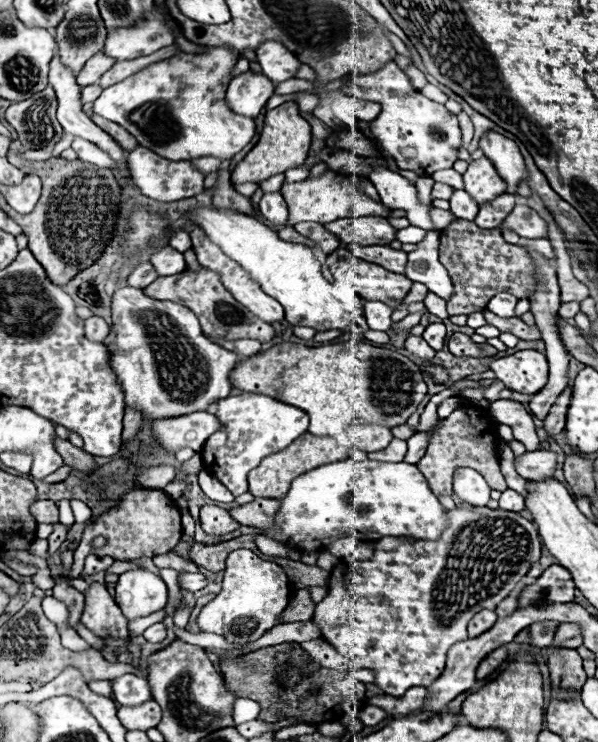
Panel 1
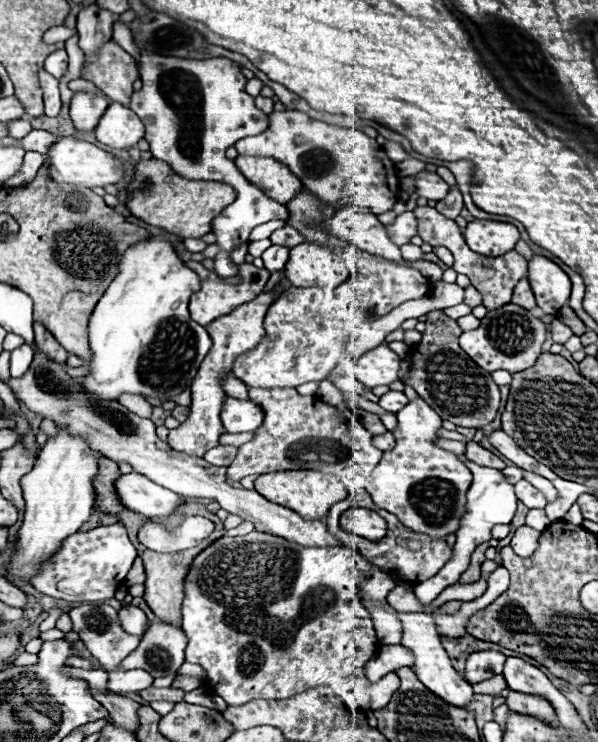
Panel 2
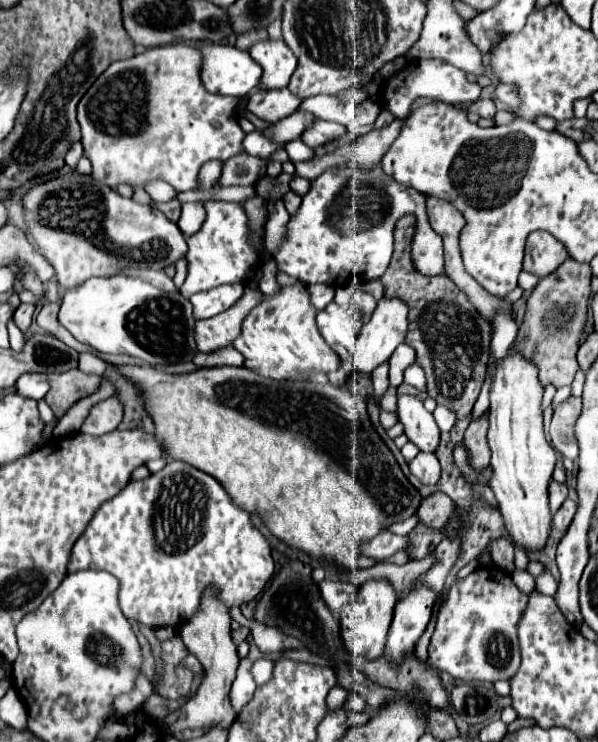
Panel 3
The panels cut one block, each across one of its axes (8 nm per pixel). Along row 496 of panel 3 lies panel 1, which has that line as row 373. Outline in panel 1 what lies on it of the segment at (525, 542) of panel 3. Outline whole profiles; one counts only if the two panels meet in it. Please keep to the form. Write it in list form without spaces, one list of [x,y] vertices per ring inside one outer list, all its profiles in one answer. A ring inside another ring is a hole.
[[[520,350],[512,356],[498,358],[490,364],[496,378],[506,384],[506,388],[520,394],[536,394],[548,382],[546,356],[536,350]]]

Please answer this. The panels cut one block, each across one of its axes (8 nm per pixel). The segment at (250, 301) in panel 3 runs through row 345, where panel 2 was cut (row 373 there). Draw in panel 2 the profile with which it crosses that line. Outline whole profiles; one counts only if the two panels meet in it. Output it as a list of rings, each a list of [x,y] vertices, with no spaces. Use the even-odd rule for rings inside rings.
[[[262,292],[260,296],[256,296],[254,300],[250,300],[248,304],[242,304],[240,308],[232,310],[226,316],[216,318],[212,324],[206,326],[208,334],[212,336],[212,350],[208,352],[208,356],[204,358],[204,362],[200,364],[200,370],[196,372],[196,378],[192,380],[192,412],[190,418],[186,422],[182,422],[178,428],[168,432],[168,444],[172,446],[172,450],[176,452],[184,452],[190,456],[204,456],[210,448],[216,448],[220,442],[220,436],[226,434],[222,420],[220,420],[220,412],[222,406],[226,402],[226,392],[222,390],[222,380],[232,372],[234,360],[256,348],[262,338],[264,338],[264,316],[268,306],[274,302],[274,292]]]

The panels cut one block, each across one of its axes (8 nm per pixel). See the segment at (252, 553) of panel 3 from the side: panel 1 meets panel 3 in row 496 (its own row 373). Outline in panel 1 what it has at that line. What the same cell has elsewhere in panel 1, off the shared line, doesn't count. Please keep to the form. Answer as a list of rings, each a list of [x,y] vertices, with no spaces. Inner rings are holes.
[[[124,286],[118,288],[112,296],[112,326],[110,334],[104,338],[104,346],[110,354],[110,368],[116,374],[118,384],[122,386],[124,398],[128,406],[134,406],[146,420],[160,420],[160,418],[176,418],[192,412],[206,410],[212,402],[218,402],[230,396],[232,382],[230,372],[238,366],[242,356],[210,342],[202,332],[198,338],[198,318],[196,314],[170,300],[152,300],[144,296],[140,288]]]

